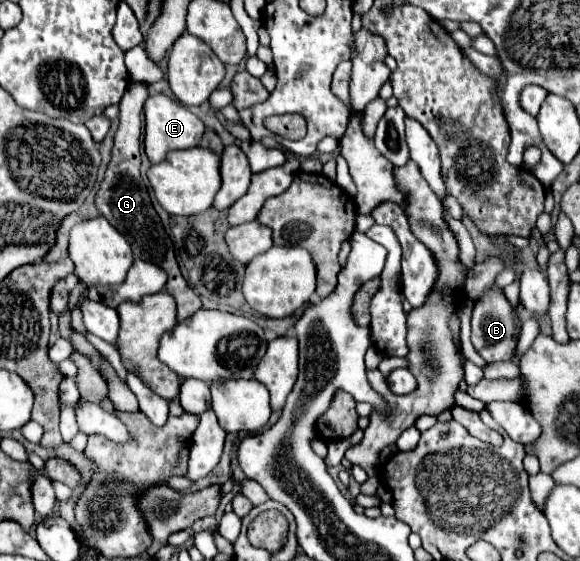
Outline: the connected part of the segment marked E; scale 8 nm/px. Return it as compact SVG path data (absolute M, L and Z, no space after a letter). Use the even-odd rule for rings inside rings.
M151 95L145 101L145 153L151 163L159 163L165 155L173 149L187 149L195 147L203 137L205 125L203 121L193 115L185 105L169 99L167 95Z

